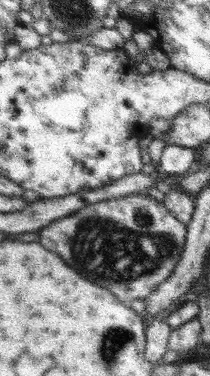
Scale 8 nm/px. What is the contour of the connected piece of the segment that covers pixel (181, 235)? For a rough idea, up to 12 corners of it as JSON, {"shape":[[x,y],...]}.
{"shape":[[137,192],[39,242],[127,304],[171,277],[187,225]]}

